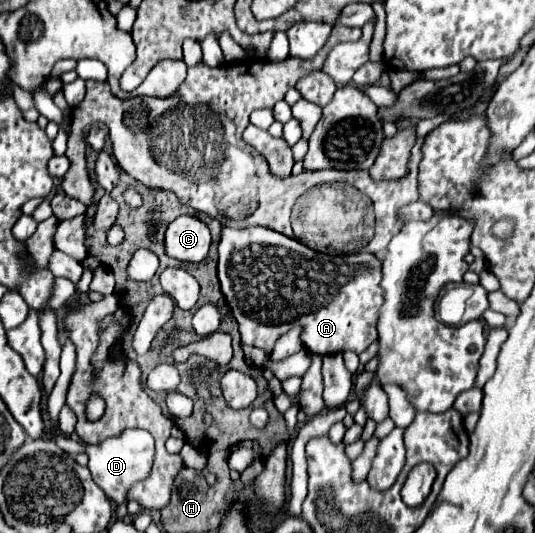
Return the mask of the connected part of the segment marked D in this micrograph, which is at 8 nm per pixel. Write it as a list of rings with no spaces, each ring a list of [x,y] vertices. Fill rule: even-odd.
[[[125,429],[123,433],[119,433],[117,437],[109,437],[105,439],[103,443],[97,443],[97,445],[88,445],[83,442],[78,442],[65,438],[52,431],[55,435],[53,441],[56,442],[58,447],[69,454],[78,454],[81,452],[89,455],[89,471],[93,475],[93,481],[105,491],[105,495],[109,499],[113,499],[115,503],[125,503],[125,493],[127,489],[145,479],[151,471],[151,465],[153,465],[153,437],[149,431],[145,429]]]

